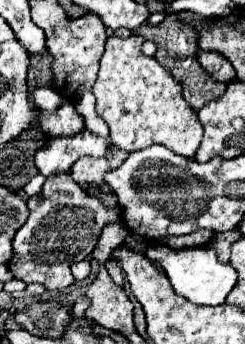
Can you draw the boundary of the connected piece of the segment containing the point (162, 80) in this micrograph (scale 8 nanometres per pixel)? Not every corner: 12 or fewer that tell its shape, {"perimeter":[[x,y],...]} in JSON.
{"perimeter":[[108,37],[92,87],[110,143],[194,157],[204,135],[144,39]]}

